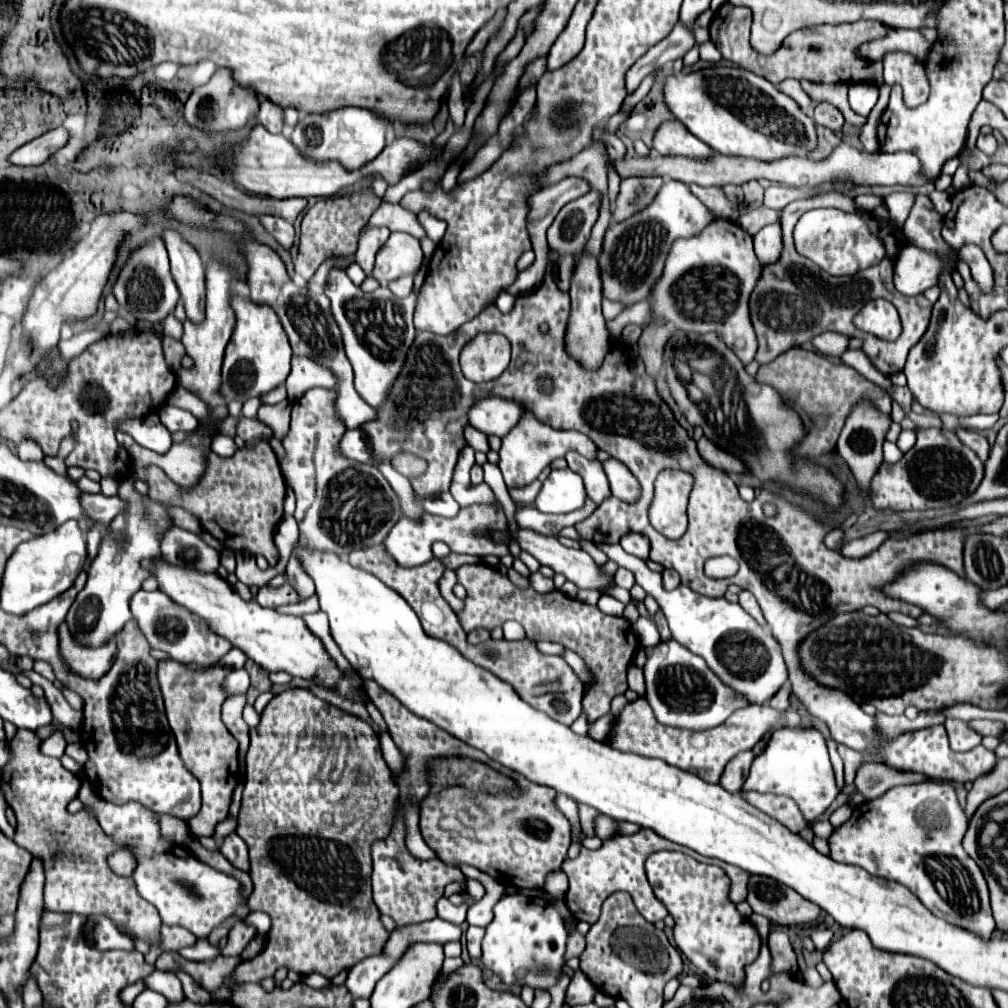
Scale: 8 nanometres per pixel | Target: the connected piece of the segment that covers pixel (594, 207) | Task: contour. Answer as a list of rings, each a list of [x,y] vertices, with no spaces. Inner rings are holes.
[[[591,189],[587,195],[567,203],[551,227],[547,229],[547,243],[559,255],[577,255],[583,251],[591,229],[597,221],[601,207],[601,195]]]

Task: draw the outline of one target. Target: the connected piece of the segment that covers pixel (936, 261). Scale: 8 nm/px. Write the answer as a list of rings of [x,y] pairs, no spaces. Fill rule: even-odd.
[[[905,245],[895,261],[895,287],[903,295],[919,295],[939,283],[945,263],[937,253]]]

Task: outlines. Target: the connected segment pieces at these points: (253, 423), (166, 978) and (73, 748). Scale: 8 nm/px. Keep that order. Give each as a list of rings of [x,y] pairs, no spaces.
[[[241,417],[239,427],[237,427],[237,435],[239,435],[243,441],[259,439],[259,437],[263,437],[263,435],[265,435],[265,439],[271,439],[271,437],[273,437],[273,429],[269,429],[269,425],[265,425],[265,423],[259,421],[259,419]]]
[[[153,971],[145,981],[147,981],[147,987],[149,989],[153,989],[157,993],[163,993],[169,1003],[177,1003],[177,1001],[183,1001],[185,999],[183,989],[181,989],[181,981],[177,979],[175,973]]]
[[[75,743],[75,745],[67,745],[65,753],[67,753],[71,759],[75,759],[79,765],[83,765],[83,763],[87,761],[87,753],[85,753],[85,749],[83,749],[83,745],[81,745],[81,743]]]

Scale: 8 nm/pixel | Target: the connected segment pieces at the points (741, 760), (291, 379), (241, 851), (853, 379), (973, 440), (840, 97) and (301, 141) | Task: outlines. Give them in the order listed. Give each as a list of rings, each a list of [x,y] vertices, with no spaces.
[[[745,751],[745,753],[739,753],[737,757],[733,757],[733,761],[727,763],[723,775],[721,775],[721,785],[731,791],[731,793],[737,793],[743,783],[745,783],[745,777],[749,775],[749,769],[751,769],[751,763],[755,759],[755,753],[753,751]]]
[[[295,355],[291,373],[285,383],[289,399],[297,399],[311,387],[335,387],[335,377],[331,371],[317,365],[315,361]]]
[[[231,833],[225,837],[221,845],[221,853],[229,859],[229,863],[241,871],[249,871],[249,857],[247,857],[247,845],[245,841],[237,835]]]
[[[791,347],[769,365],[761,365],[757,381],[773,385],[783,395],[783,399],[801,415],[809,433],[805,441],[797,447],[797,453],[809,459],[835,449],[837,437],[845,425],[845,417],[849,415],[849,407],[853,407],[859,399],[869,399],[883,413],[891,413],[891,395],[887,391],[867,381],[853,367],[845,363],[831,363],[821,353],[809,351],[805,347]]]
[[[963,427],[957,429],[957,437],[961,439],[963,445],[967,445],[969,449],[973,449],[977,453],[977,457],[981,457],[981,461],[985,463],[989,457],[989,443],[983,435],[979,435],[977,431],[967,431]]]
[[[801,81],[801,87],[811,97],[811,107],[817,107],[819,103],[831,103],[843,113],[843,117],[849,125],[863,127],[867,123],[867,117],[853,113],[849,103],[847,103],[849,85],[817,85],[811,81]]]
[[[345,107],[337,109],[331,115],[305,115],[297,127],[293,129],[289,141],[297,145],[299,153],[315,161],[341,161],[345,169],[353,171],[363,167],[365,163],[373,161],[387,143],[387,129],[391,127],[389,121],[383,121],[375,113],[359,107]]]

